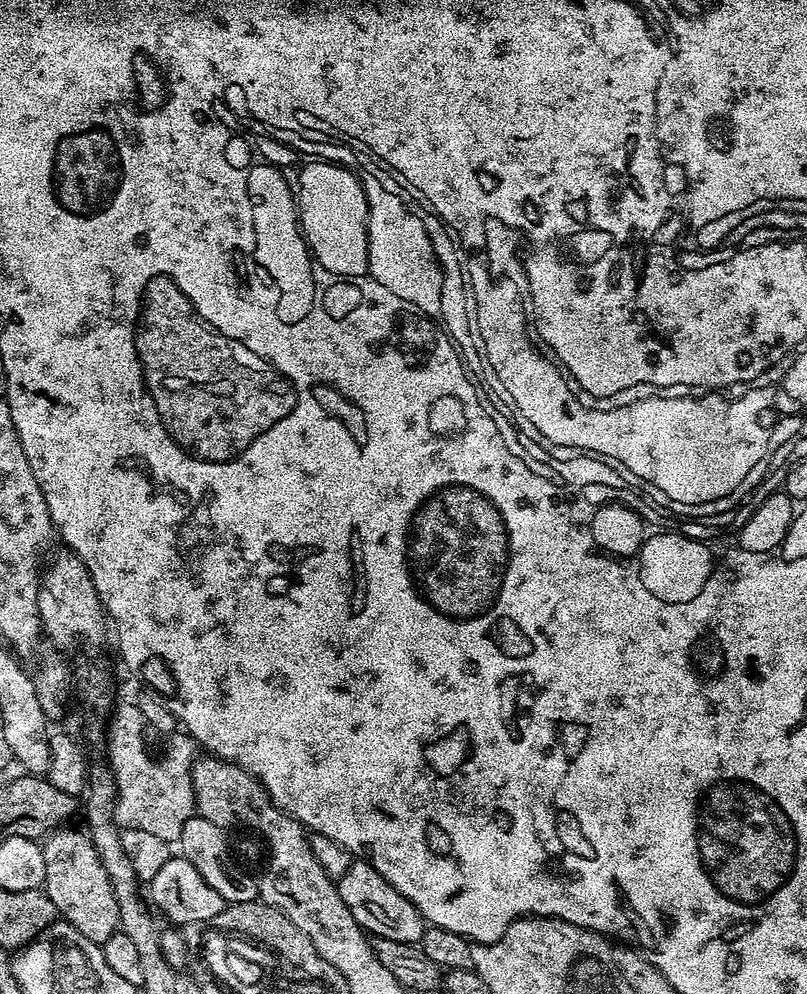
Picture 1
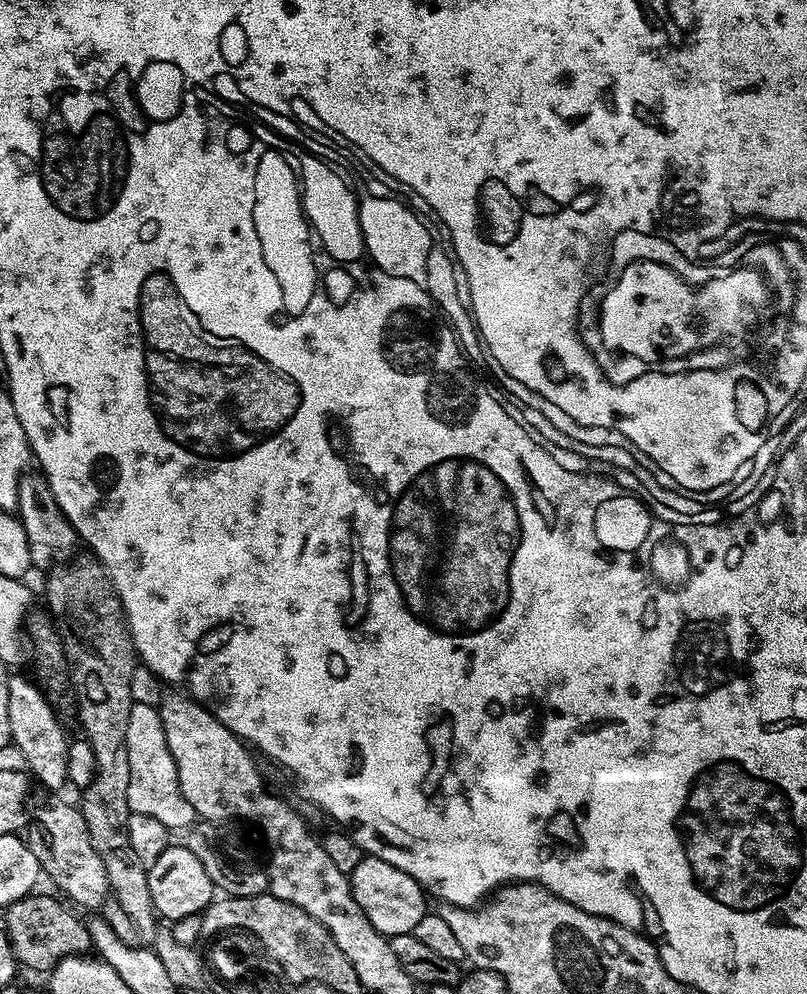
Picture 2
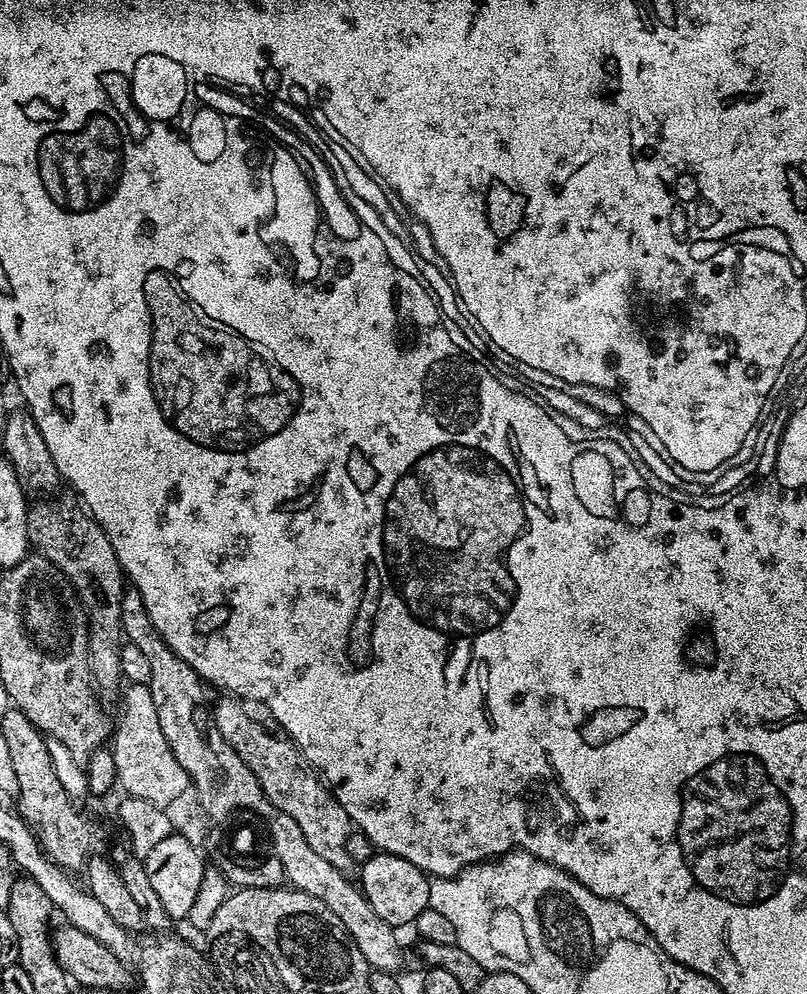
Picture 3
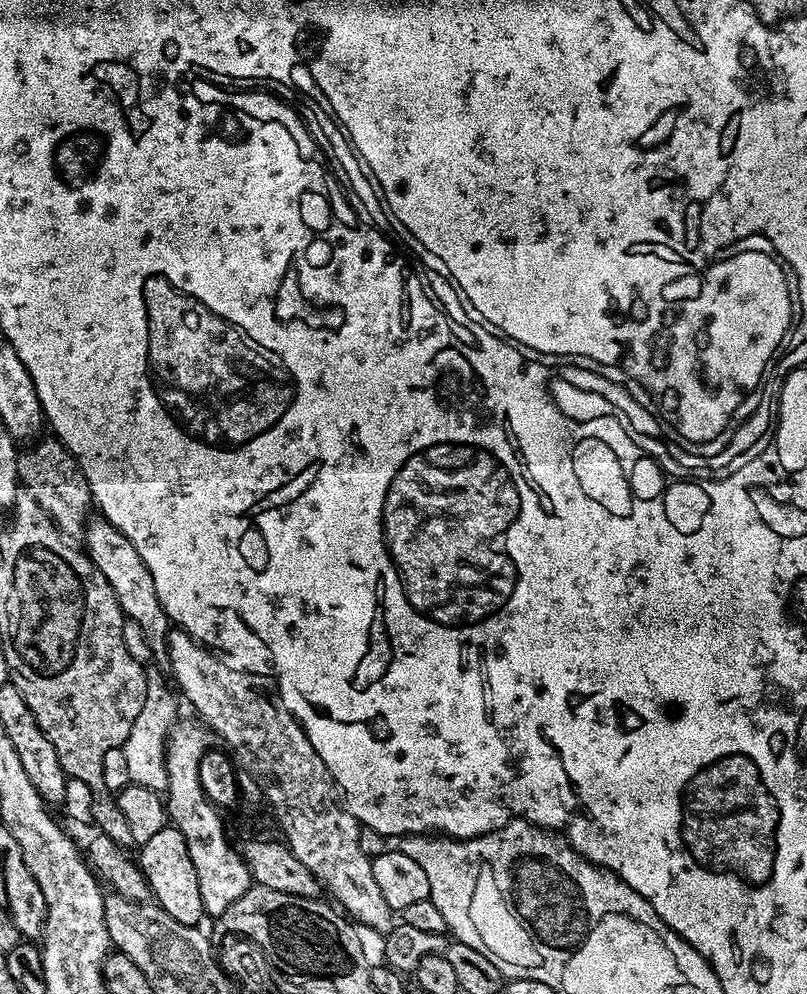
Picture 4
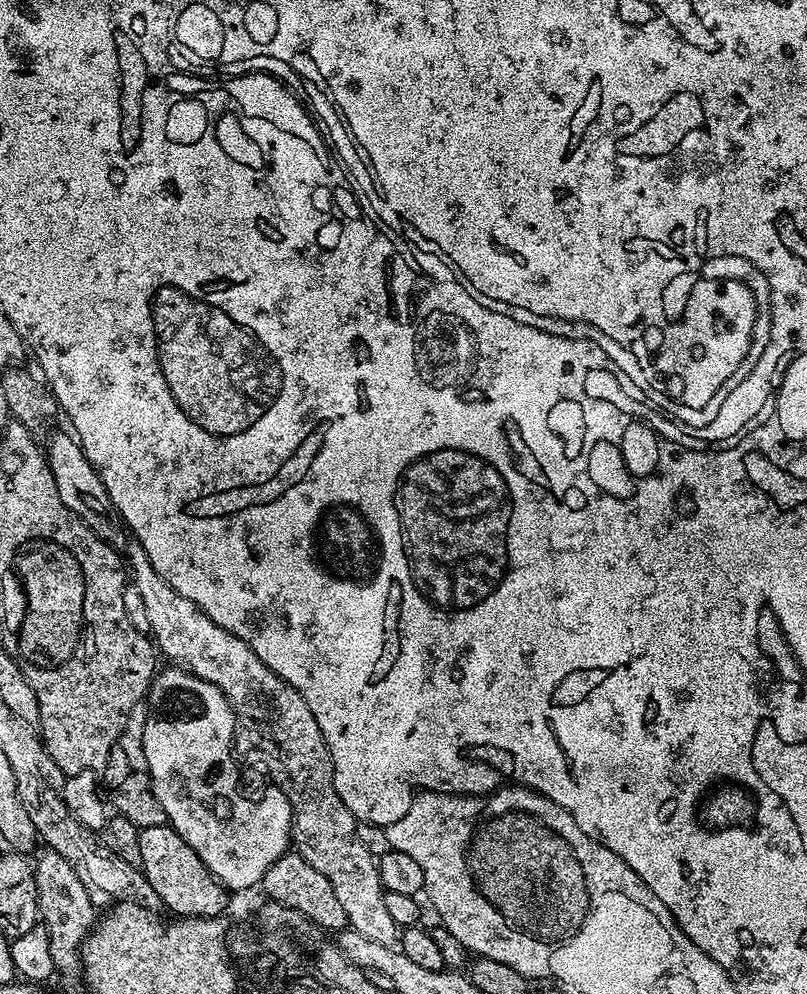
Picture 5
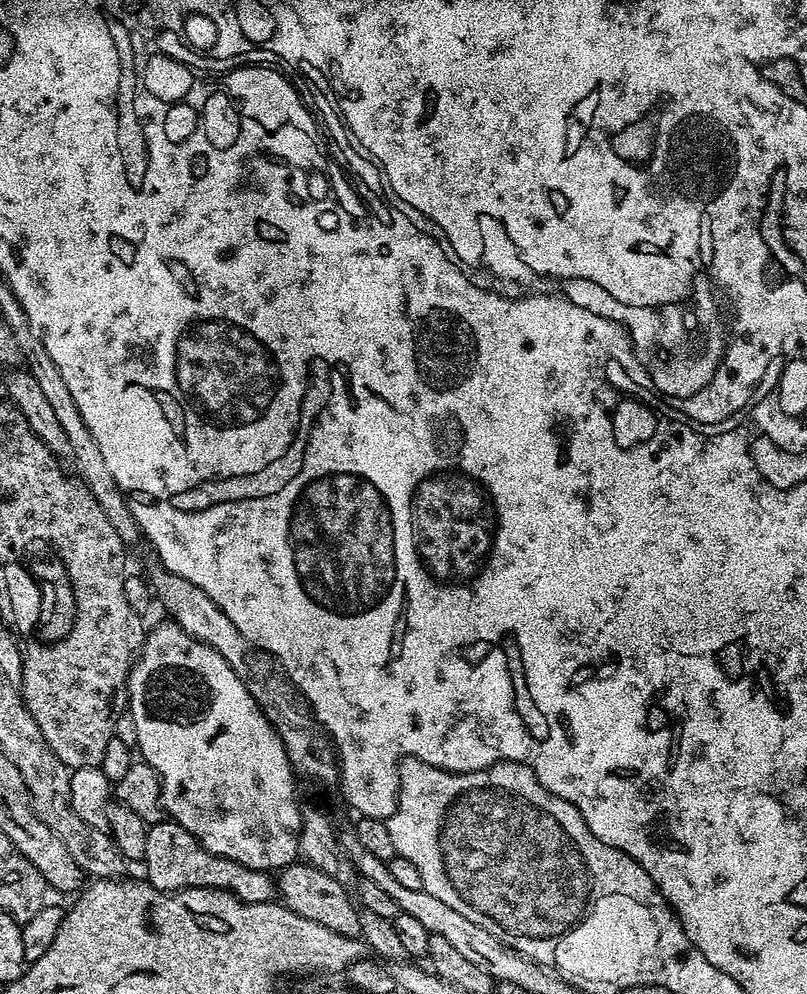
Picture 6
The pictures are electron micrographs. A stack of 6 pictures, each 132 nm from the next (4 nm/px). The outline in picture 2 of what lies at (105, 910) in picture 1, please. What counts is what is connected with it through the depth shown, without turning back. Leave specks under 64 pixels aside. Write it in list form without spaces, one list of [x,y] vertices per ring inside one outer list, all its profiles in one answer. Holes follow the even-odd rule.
[[[64,800],[44,804],[37,812],[35,809],[27,832],[28,845],[34,858],[38,858],[43,875],[52,880],[62,892],[60,894],[74,906],[76,904],[89,912],[101,909],[110,894],[108,879],[102,858],[98,858],[90,842],[90,834],[79,807],[75,803],[67,804]]]

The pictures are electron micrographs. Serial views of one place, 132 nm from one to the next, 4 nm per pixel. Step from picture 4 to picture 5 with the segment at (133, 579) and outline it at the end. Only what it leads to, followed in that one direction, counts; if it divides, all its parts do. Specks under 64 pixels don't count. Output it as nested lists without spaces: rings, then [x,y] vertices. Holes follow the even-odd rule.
[[[67,431],[66,433],[50,432],[47,433],[49,436],[46,455],[50,470],[54,474],[54,486],[58,486],[58,498],[62,498],[62,506],[66,506],[66,510],[73,512],[98,539],[113,546],[120,546],[120,543],[123,545],[124,536],[126,537],[125,525],[120,519],[119,512],[112,505],[112,499],[102,478],[94,470],[90,458],[86,458],[84,447]]]

